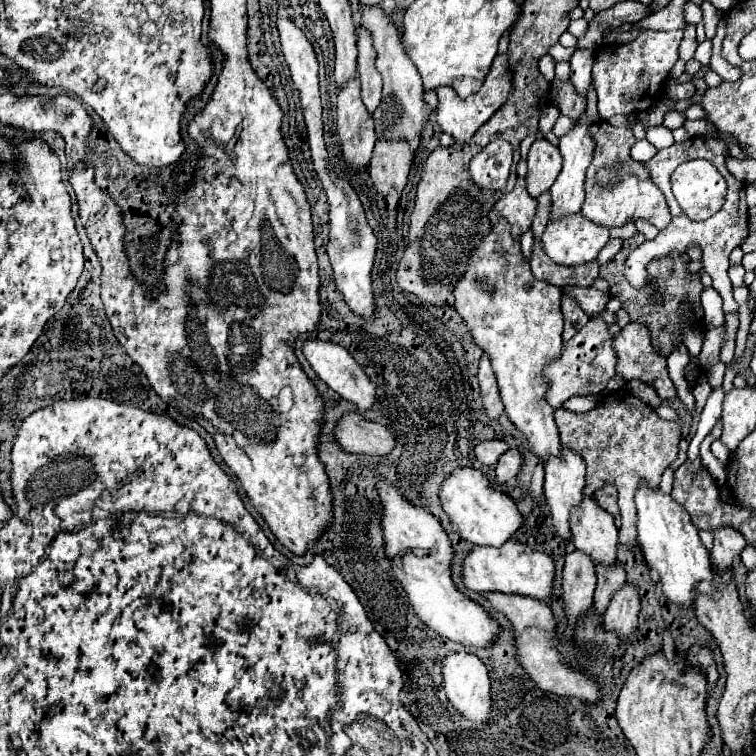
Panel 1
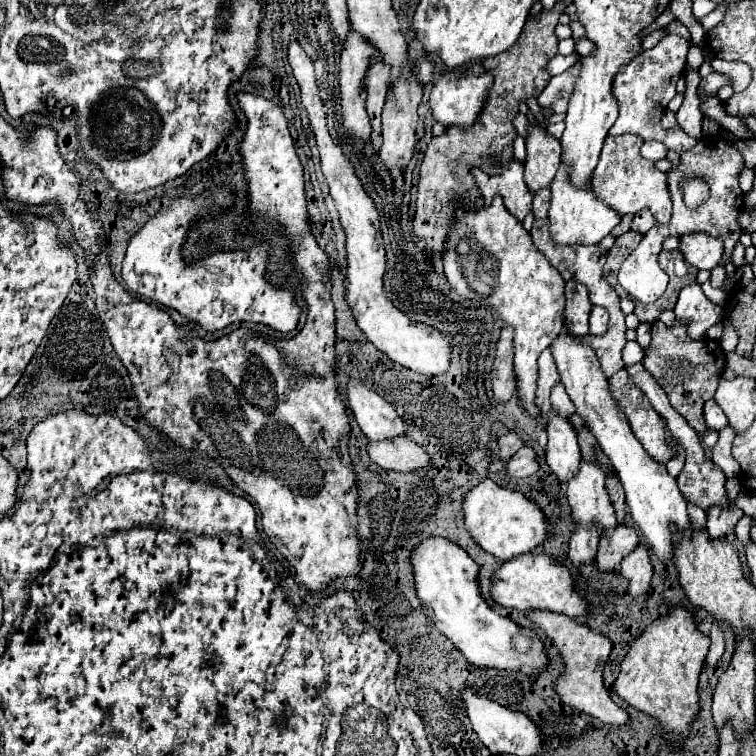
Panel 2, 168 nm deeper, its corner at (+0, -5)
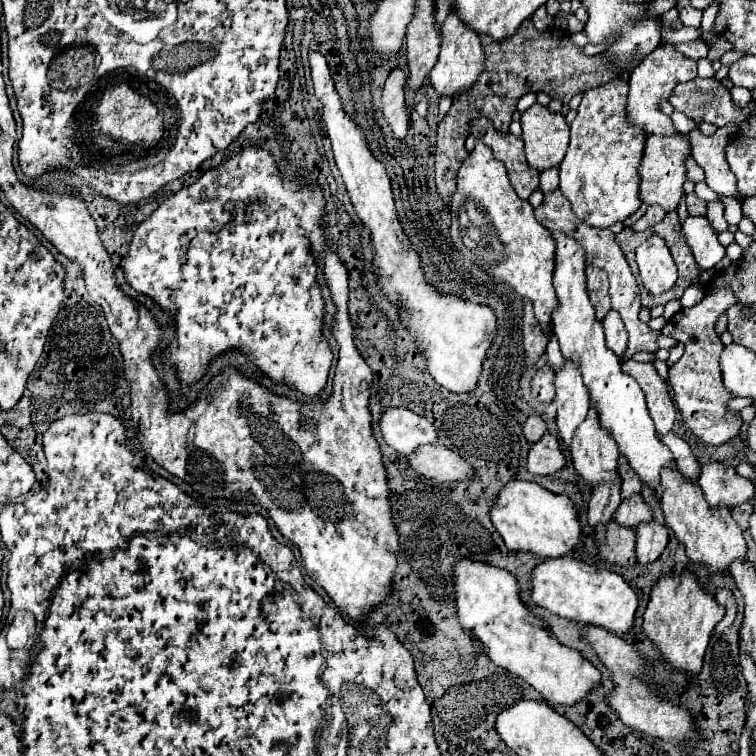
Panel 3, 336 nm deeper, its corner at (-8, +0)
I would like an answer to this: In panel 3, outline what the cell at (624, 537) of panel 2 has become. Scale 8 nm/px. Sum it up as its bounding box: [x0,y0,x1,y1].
[614,495,652,529]

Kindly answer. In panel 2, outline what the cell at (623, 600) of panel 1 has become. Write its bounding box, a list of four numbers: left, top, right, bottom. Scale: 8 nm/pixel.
[620,544,652,596]

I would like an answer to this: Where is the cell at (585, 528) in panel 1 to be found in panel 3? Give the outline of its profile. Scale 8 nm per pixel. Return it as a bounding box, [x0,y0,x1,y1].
[570,411,618,487]

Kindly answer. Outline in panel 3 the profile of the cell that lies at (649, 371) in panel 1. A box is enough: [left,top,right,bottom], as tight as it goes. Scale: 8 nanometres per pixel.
[662,287,742,445]

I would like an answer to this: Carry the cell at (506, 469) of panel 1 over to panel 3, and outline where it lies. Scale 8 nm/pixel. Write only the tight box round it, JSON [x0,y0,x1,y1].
[526,433,566,475]

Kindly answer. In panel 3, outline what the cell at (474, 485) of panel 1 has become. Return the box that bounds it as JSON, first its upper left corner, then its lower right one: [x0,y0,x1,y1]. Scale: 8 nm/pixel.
[490,481,580,557]

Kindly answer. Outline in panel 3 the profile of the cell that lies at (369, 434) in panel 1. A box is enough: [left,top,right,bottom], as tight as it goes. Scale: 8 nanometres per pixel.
[408,445,472,481]

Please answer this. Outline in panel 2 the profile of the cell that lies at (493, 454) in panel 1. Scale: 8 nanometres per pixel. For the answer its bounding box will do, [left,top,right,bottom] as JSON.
[498,432,522,462]

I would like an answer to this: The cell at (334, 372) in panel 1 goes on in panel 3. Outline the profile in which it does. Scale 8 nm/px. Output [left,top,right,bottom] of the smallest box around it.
[378,407,436,455]

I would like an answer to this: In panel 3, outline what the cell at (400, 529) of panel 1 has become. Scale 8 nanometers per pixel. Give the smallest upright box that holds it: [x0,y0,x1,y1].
[452,559,600,705]

